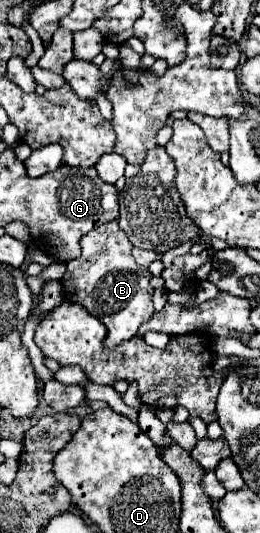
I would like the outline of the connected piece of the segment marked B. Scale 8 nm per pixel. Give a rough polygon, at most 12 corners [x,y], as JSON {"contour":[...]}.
{"contour":[[117,220],[81,238],[63,298],[109,330],[113,348],[153,316],[141,270]]}

